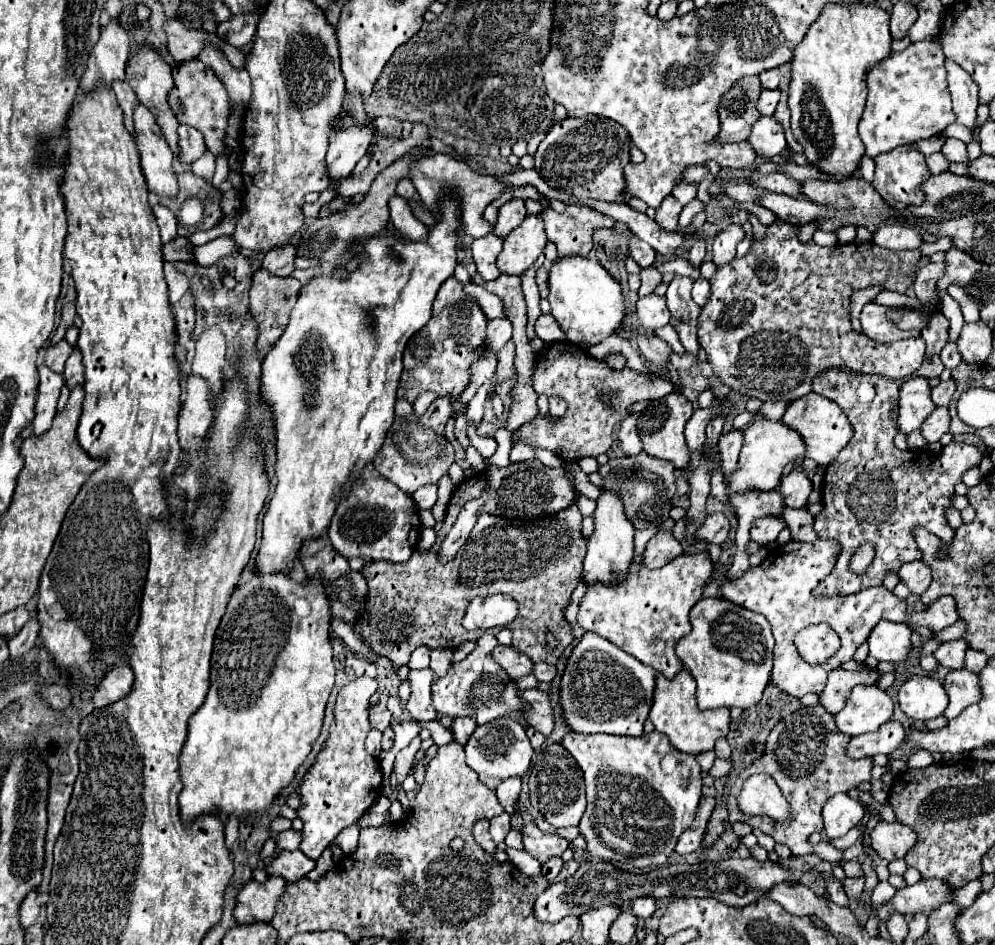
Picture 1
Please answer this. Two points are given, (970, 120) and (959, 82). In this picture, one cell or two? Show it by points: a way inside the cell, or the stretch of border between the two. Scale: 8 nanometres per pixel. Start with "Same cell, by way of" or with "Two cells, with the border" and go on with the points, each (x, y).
Same cell, by way of (966, 101)

